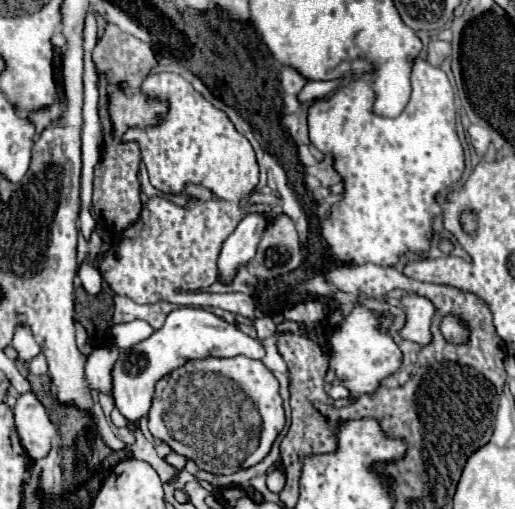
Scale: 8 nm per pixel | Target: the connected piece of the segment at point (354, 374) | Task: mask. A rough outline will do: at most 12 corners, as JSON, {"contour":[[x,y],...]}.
{"contour":[[354,306],[328,340],[352,400],[402,366],[388,312]]}

